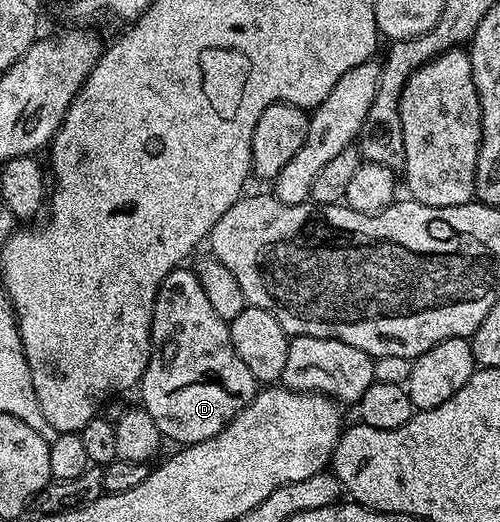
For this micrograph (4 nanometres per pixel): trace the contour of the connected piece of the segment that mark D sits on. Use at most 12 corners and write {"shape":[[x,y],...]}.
{"shape":[[196,270],[153,306],[140,402],[177,445],[259,390]]}

